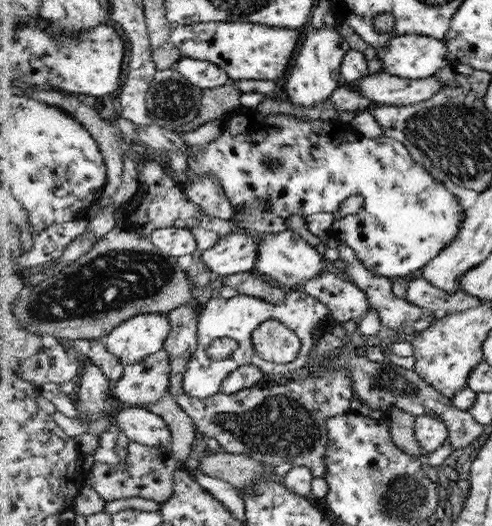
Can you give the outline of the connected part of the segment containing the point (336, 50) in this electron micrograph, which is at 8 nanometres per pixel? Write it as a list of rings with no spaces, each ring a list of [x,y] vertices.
[[[323,26],[317,29],[309,27],[305,33],[306,37],[302,39],[301,46],[298,47],[297,58],[294,58],[293,68],[290,74],[286,75],[285,83],[288,100],[300,108],[317,106],[331,99],[332,94],[342,83],[340,66],[350,49],[337,27]]]

